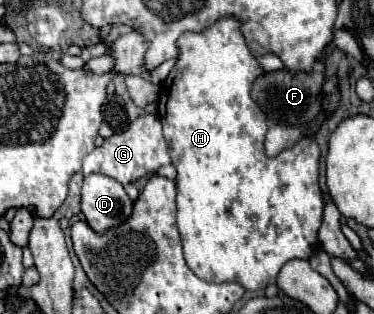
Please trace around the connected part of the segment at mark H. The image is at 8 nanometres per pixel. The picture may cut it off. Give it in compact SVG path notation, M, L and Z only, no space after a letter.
M224 16L220 20L216 20L212 26L208 26L202 32L184 32L178 38L178 58L176 64L170 72L172 76L172 84L168 88L168 98L166 104L158 110L158 118L162 122L164 128L164 138L168 140L168 148L170 148L170 156L172 156L172 164L178 170L176 176L176 202L178 202L178 230L182 236L182 246L184 246L184 258L186 264L190 266L190 270L206 280L206 282L238 282L242 284L246 290L260 290L266 288L270 284L276 284L276 276L278 270L294 258L306 260L310 258L310 254L316 250L316 240L318 240L318 228L322 222L322 190L320 190L320 174L318 174L318 160L320 160L320 148L316 144L316 140L312 138L302 138L298 140L292 148L282 150L278 156L268 158L264 154L264 136L266 136L266 116L262 114L262 110L258 108L258 104L250 98L250 90L252 90L252 82L264 72L262 66L258 64L256 56L252 56L252 52L246 46L246 40L240 32L242 22L234 16Z

